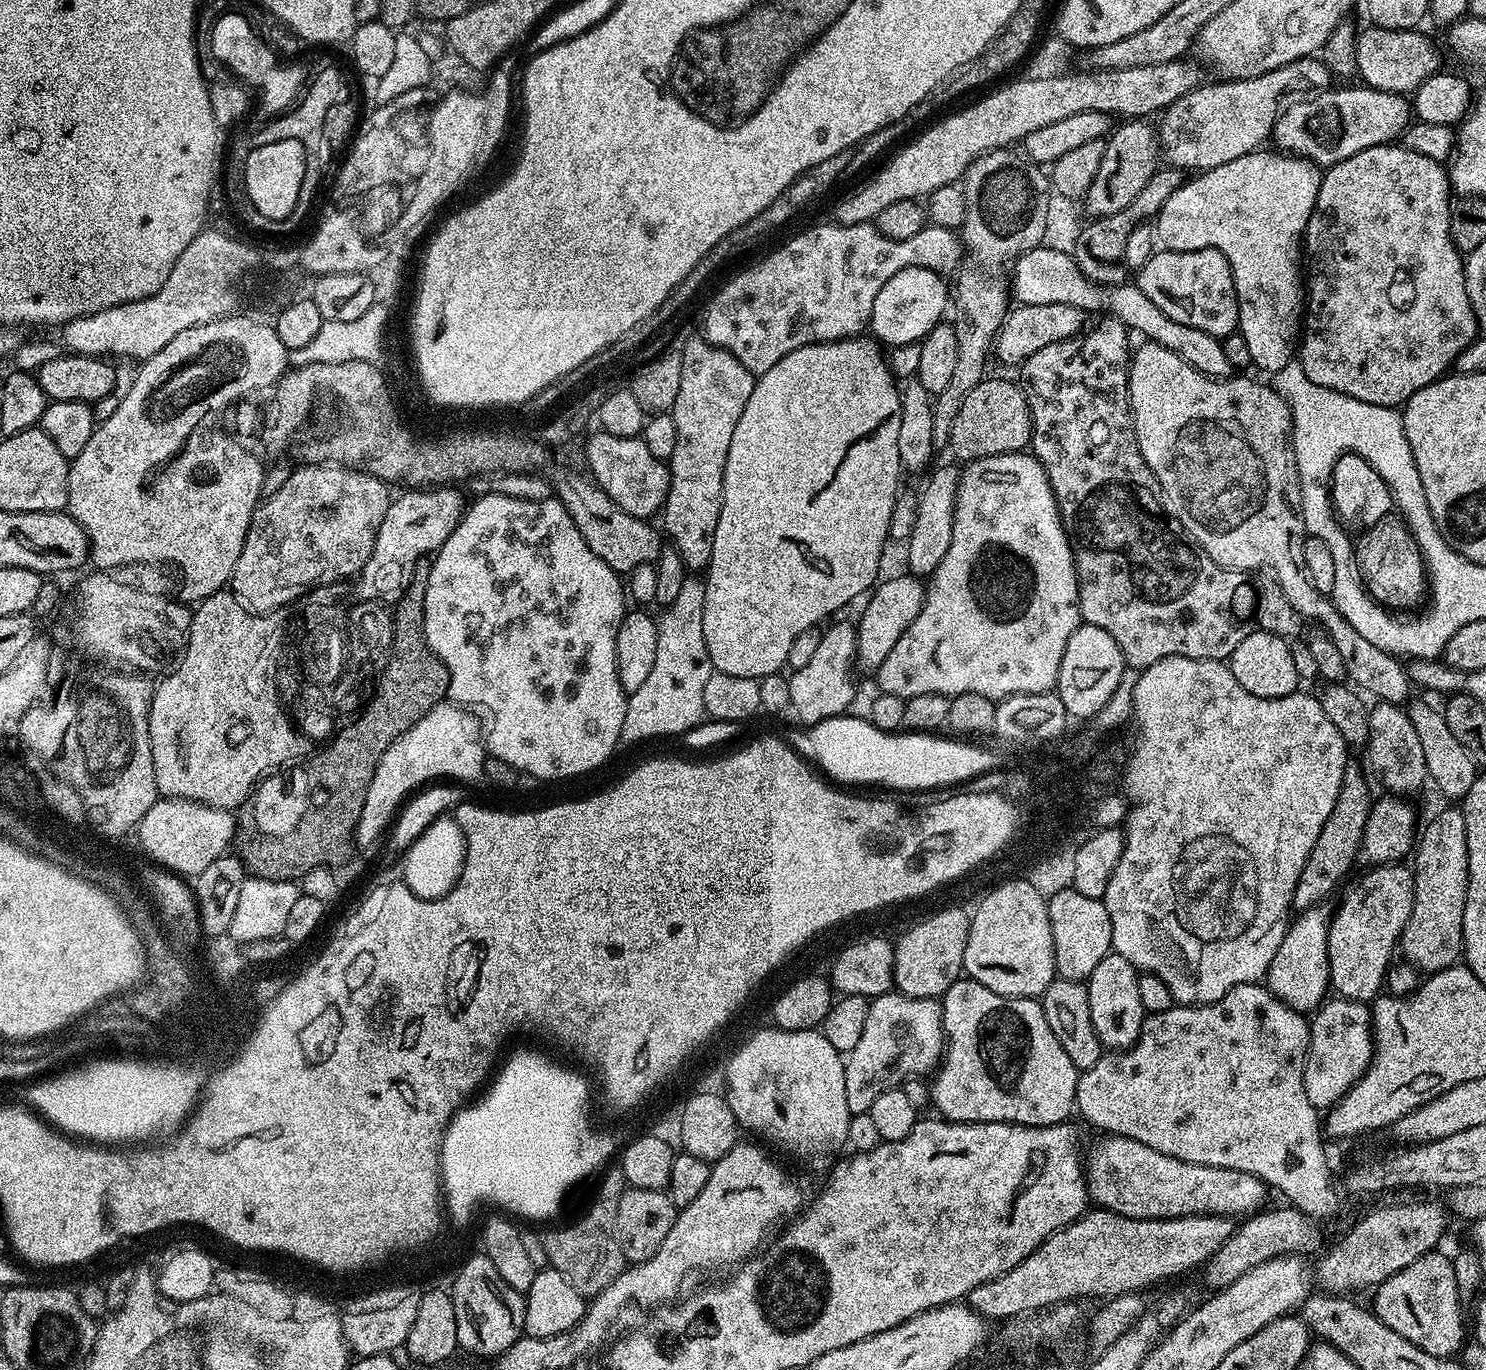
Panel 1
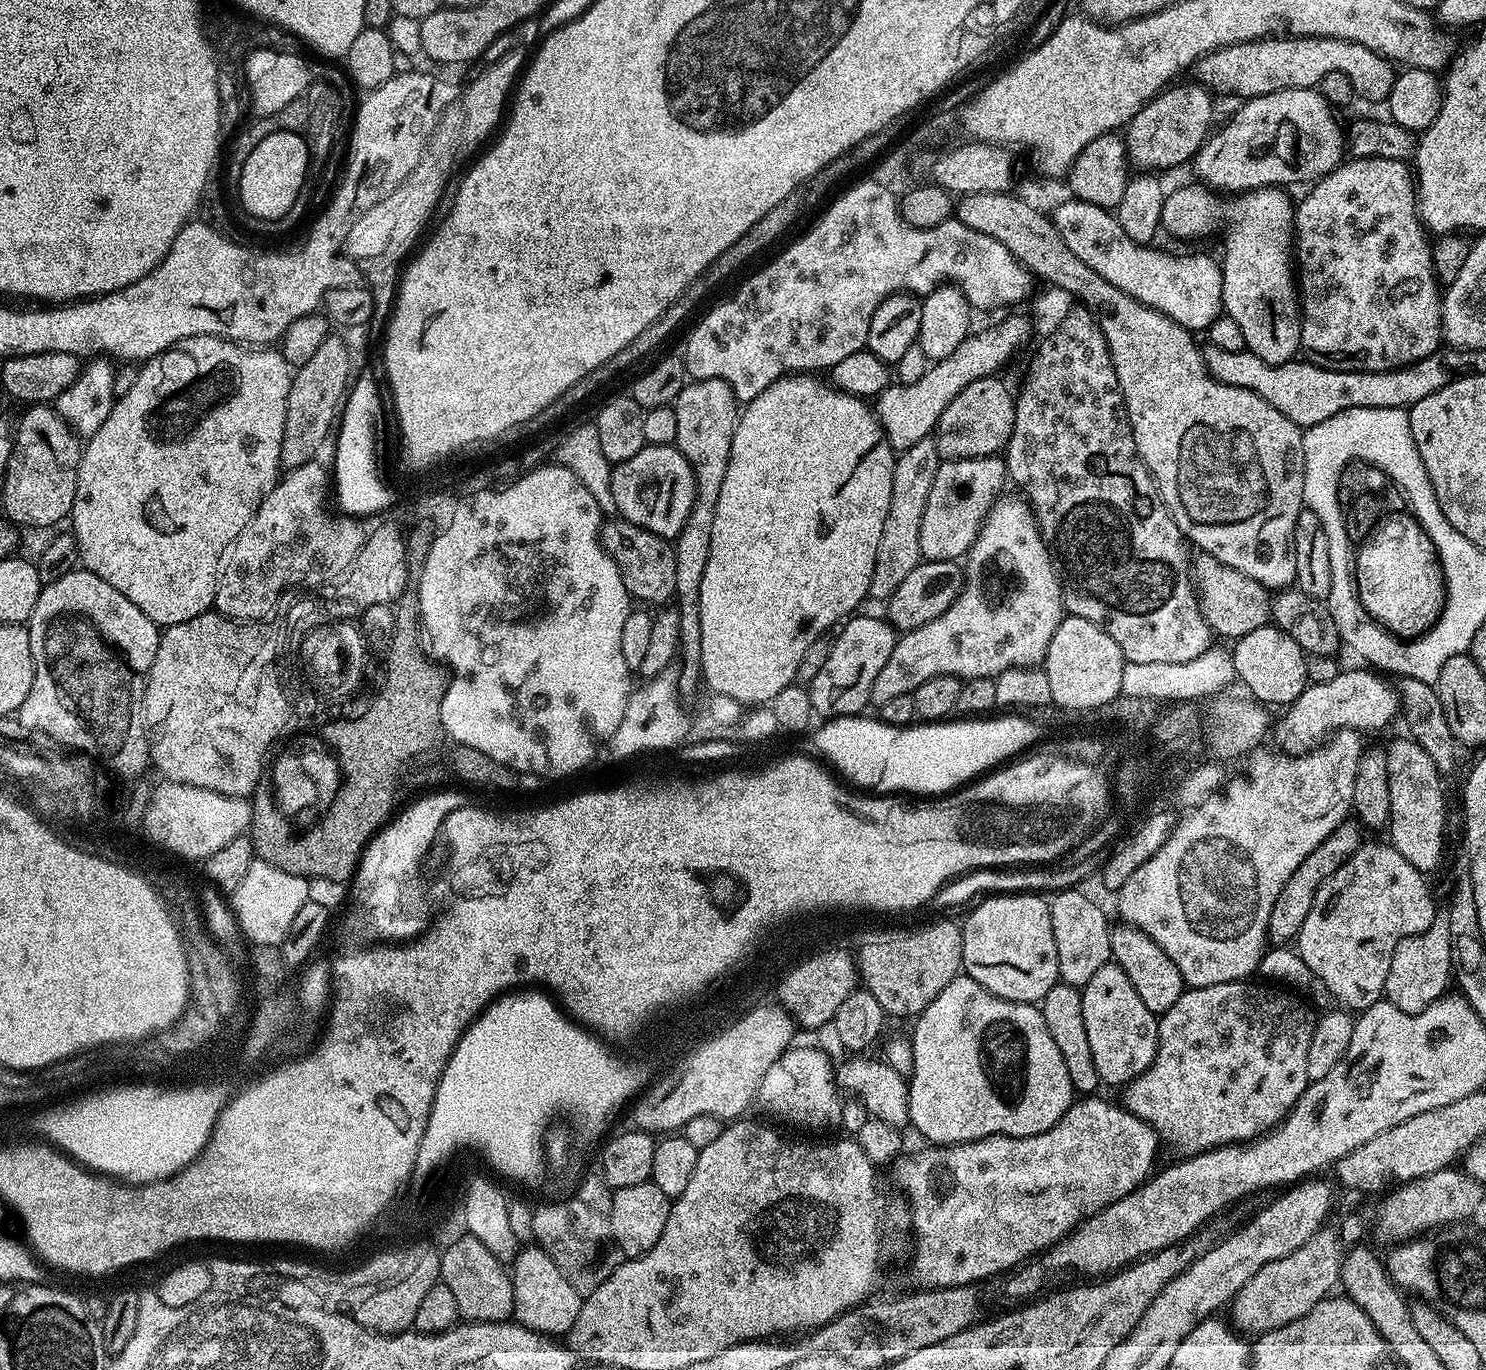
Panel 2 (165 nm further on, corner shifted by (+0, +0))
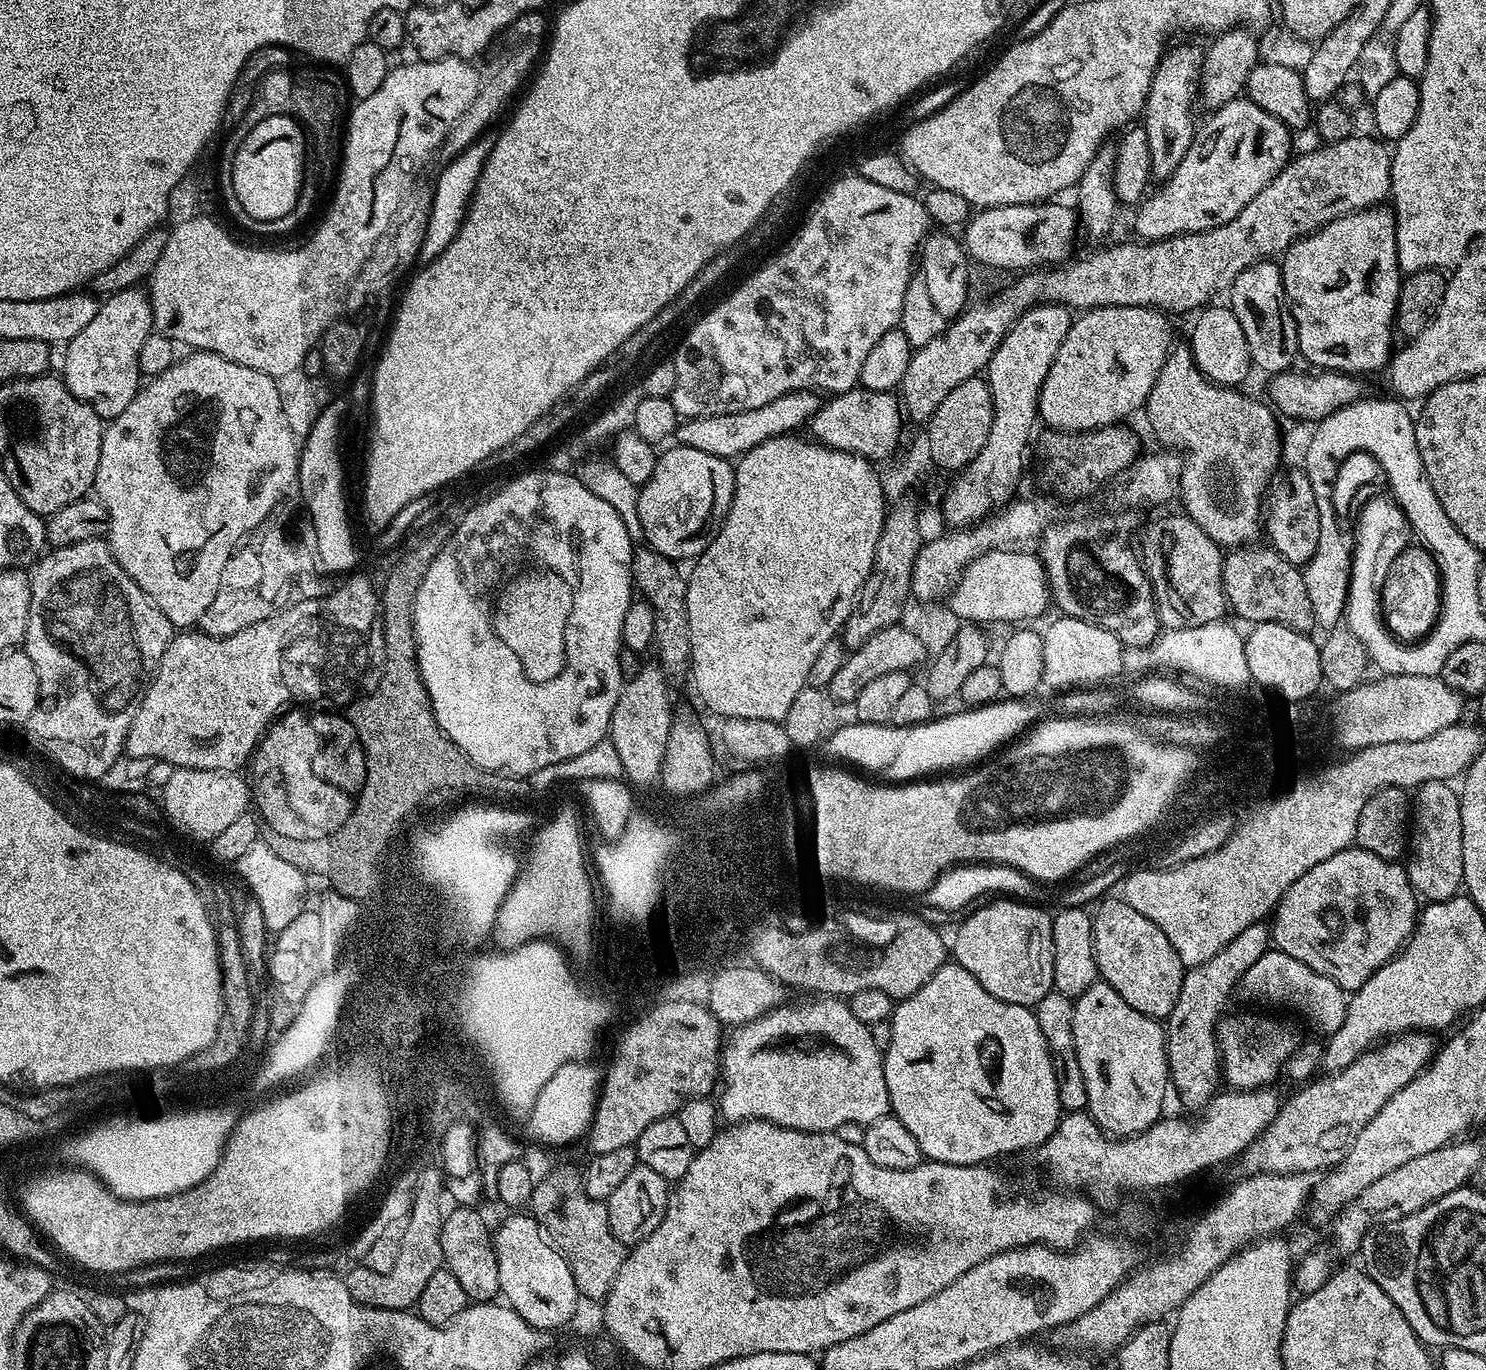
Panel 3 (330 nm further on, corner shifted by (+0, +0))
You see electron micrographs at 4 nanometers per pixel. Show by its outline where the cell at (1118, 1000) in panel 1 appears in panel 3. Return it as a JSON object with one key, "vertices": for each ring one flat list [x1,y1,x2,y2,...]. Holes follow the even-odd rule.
{"vertices":[[1097,979,1095,984,1090,986,1090,990,1086,990,1086,994,1075,997,1074,1000,1074,1050,1078,1054,1078,1066,1082,1066,1082,1078,1086,1078,1086,1098,1088,1099,1087,1113,1095,1120,1100,1131,1113,1137,1123,1138,1125,1136,1136,1136,1139,1132,1145,1132,1150,1126,1154,1126,1165,1115,1164,1099,1167,1098,1168,1092,1170,1096,1170,1073,1168,1071,1168,1045,1166,1043,1166,1028,1161,1021,1155,1020,1152,1016,1140,1013,1134,1010,1134,1006,1130,1006,1118,994,1118,990,1114,990,1114,986,1110,986,1105,980]]}

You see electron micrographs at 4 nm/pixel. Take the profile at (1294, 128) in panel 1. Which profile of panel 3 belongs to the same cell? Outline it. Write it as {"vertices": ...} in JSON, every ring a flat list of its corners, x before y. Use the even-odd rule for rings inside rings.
{"vertices":[[1247,98,1226,102,1211,113,1208,121,1199,125,1196,137,1192,139,1186,158,1174,170,1174,174,1159,185,1156,193,1145,195,1136,212,1136,232,1141,241,1165,240,1171,236,1183,236,1186,232,1205,232,1230,222,1288,164,1293,155,1293,133,1278,118]]}

